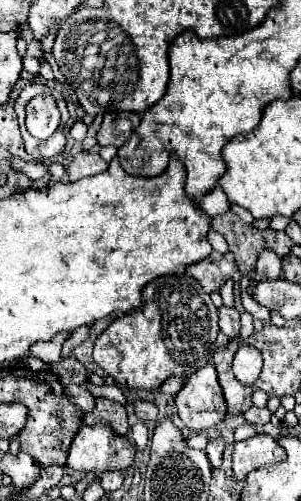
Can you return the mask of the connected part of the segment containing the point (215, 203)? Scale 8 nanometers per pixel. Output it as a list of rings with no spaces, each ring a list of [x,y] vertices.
[[[215,185],[213,191],[209,191],[203,199],[197,201],[199,207],[209,215],[209,217],[217,217],[223,215],[225,211],[229,211],[229,199],[225,197],[221,185]]]

